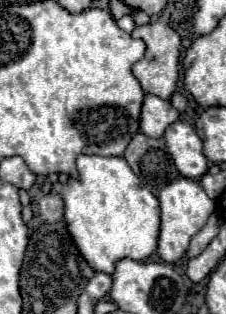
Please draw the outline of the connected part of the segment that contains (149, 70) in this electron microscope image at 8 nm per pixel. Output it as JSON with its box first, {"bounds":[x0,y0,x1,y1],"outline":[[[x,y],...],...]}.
{"bounds":[132,21,182,99],"outline":[[[156,21],[156,23],[136,27],[132,37],[138,37],[146,43],[146,55],[132,67],[134,77],[140,81],[140,85],[146,93],[152,93],[160,99],[170,99],[174,95],[178,79],[180,79],[180,49],[182,49],[180,35],[170,25]]]}

